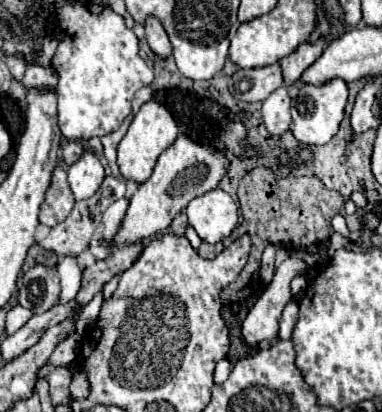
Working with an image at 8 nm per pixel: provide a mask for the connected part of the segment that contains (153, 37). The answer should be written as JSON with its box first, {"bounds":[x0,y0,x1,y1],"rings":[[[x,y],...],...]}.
{"bounds":[146,18,172,60],"rings":[[[158,18],[146,20],[146,42],[148,42],[150,50],[162,60],[166,60],[172,54],[172,44],[170,44],[168,34]]]}

